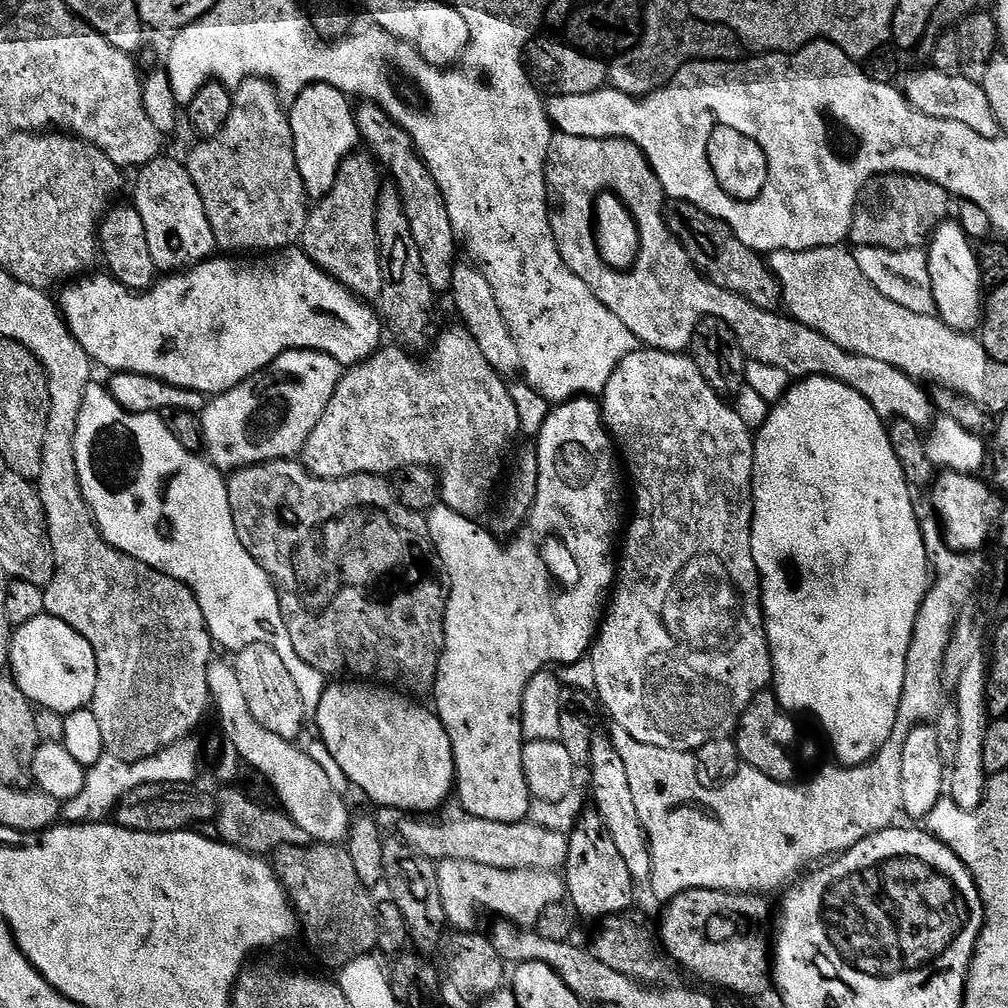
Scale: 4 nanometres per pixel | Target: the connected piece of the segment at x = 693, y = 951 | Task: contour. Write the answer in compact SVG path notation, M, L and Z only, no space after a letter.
M690 889L678 894L663 905L660 928L658 924L658 940L667 959L673 965L681 964L690 975L708 984L717 984L720 988L729 988L740 996L771 993L774 988L774 960L770 955L770 932L764 929L768 924L768 904L764 900L767 899L763 895L747 890Z

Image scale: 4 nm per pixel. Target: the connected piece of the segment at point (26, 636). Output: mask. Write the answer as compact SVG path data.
M45 614L13 631L11 668L11 679L15 680L22 694L41 709L67 714L87 708L92 703L96 685L94 650L82 634L58 618Z

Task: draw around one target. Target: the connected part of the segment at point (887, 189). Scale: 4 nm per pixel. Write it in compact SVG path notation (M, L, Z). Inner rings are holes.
M877 174L865 184L856 201L856 213L852 215L851 243L890 250L924 248L932 233L949 215L948 200L948 191L921 176Z

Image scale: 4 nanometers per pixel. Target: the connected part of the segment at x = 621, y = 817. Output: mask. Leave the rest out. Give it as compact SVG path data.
M600 734L593 735L591 742L591 756L588 763L590 770L590 782L592 784L592 796L594 798L594 810L599 814L600 821L607 828L607 832L614 839L614 846L622 858L625 859L626 868L630 872L635 883L647 883L651 876L651 852L649 850L648 837L638 818L638 810L635 809L634 796L631 793L626 768L619 757L611 739Z

